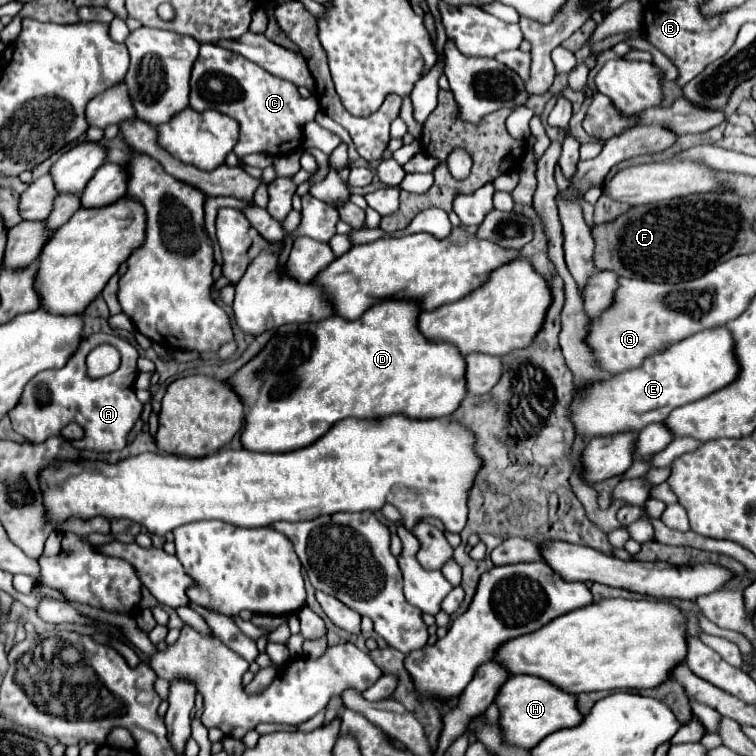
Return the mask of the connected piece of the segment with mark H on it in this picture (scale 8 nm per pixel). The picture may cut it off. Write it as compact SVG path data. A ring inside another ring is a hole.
M511 675L509 681L501 687L495 703L501 711L501 729L505 741L527 749L535 747L545 735L551 735L565 727L575 727L583 721L583 715L577 711L575 695L535 675Z

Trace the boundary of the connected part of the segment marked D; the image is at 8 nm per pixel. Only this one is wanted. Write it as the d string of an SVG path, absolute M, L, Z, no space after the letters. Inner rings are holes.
M385 299L377 305L373 305L369 311L363 313L361 319L357 321L347 321L339 315L333 315L331 319L325 319L323 323L301 323L301 325L287 325L287 327L279 327L277 333L271 337L271 341L265 345L265 349L253 357L245 367L241 367L237 371L237 375L231 379L233 389L241 395L241 399L245 401L247 407L247 415L245 415L245 431L241 435L241 443L245 449L251 451L267 451L267 453L285 453L285 451L295 451L301 447L307 447L311 443L315 443L319 437L323 437L333 423L345 419L345 417L357 417L357 419L371 419L371 417L383 417L389 413L405 413L413 419L431 419L431 417L449 417L465 399L467 395L467 385L465 385L465 357L459 353L459 349L447 341L431 341L427 339L419 327L417 327L417 319L419 319L421 307L419 303L411 301L411 299Z

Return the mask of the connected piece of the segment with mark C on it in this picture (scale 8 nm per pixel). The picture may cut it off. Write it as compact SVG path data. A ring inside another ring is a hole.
M201 45L191 71L189 107L199 113L215 109L233 117L239 123L239 141L233 153L241 159L249 153L267 153L275 157L299 149L303 143L303 127L315 119L319 101L315 95L303 99L293 83L267 73L237 53L217 45Z

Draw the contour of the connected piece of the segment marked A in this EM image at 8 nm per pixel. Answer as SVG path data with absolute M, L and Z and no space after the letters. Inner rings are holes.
M95 333L79 345L79 351L69 359L69 363L63 369L55 371L43 371L35 375L15 409L9 411L13 429L25 437L27 443L43 443L53 435L59 435L61 429L69 423L77 423L83 427L83 439L73 441L75 447L95 451L95 453L111 453L121 451L127 445L127 435L141 417L143 405L135 397L135 377L137 377L137 349L127 343L125 339L105 333ZM109 343L121 353L121 367L101 379L89 379L85 357L89 351L93 351L97 345Z

